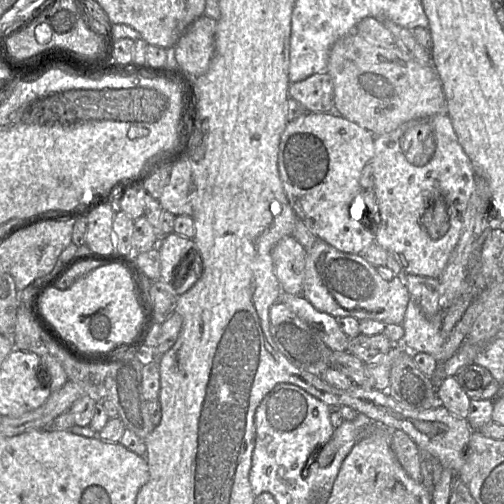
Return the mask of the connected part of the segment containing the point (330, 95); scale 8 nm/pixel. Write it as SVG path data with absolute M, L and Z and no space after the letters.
M328 72L290 83L289 96L309 112L334 112L334 84Z

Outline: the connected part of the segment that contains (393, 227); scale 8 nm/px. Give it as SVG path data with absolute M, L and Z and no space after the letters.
M436 114L432 117L421 117L401 124L392 132L374 137L374 155L365 165L361 174L361 194L367 208L370 210L368 221L378 225L375 242L384 250L391 254L399 263L404 274L414 274L439 278L442 274L449 257L455 248L461 234L463 215L467 209L470 197L475 188L475 171L471 160L459 143L458 137L454 131L452 122L448 114Z

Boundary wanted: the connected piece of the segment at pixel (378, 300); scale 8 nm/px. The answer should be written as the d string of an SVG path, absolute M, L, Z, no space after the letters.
M317 237L314 245L306 249L304 279L301 295L317 310L338 317L354 317L361 320L373 319L391 324L402 324L411 296L403 276L396 276L389 269L376 268L361 255L341 252Z

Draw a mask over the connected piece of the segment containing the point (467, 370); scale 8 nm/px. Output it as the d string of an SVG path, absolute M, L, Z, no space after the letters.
M475 363L461 368L455 377L471 400L494 400L501 392L501 385L490 371Z

